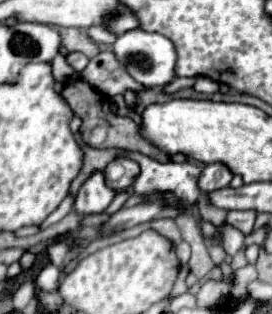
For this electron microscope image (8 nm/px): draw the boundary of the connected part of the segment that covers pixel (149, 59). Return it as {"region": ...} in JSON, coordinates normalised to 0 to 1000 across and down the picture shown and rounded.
{"region":[[[474,96],[460,108],[438,108],[423,140],[415,140],[415,172],[423,185],[467,217],[467,229],[526,274],[599,274],[614,261],[629,261],[643,248],[643,197],[651,197],[651,172],[643,153],[629,140],[629,127],[614,127],[592,108],[570,102],[533,102],[533,96]]]}

